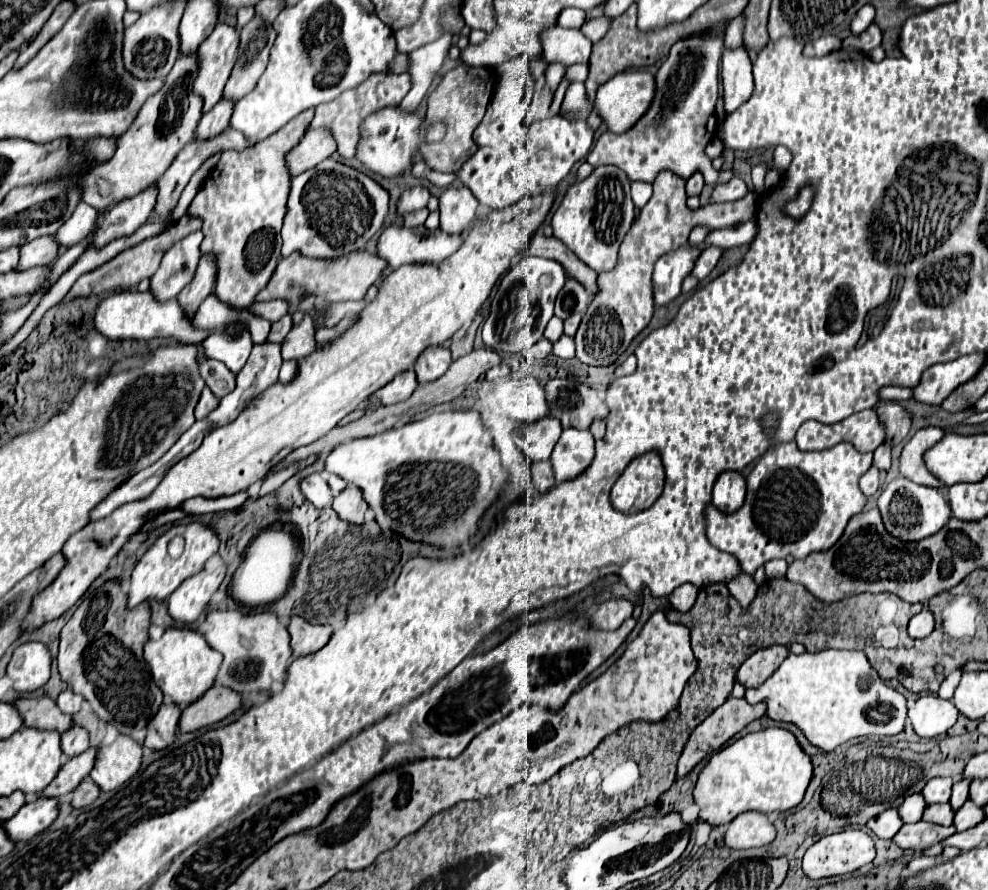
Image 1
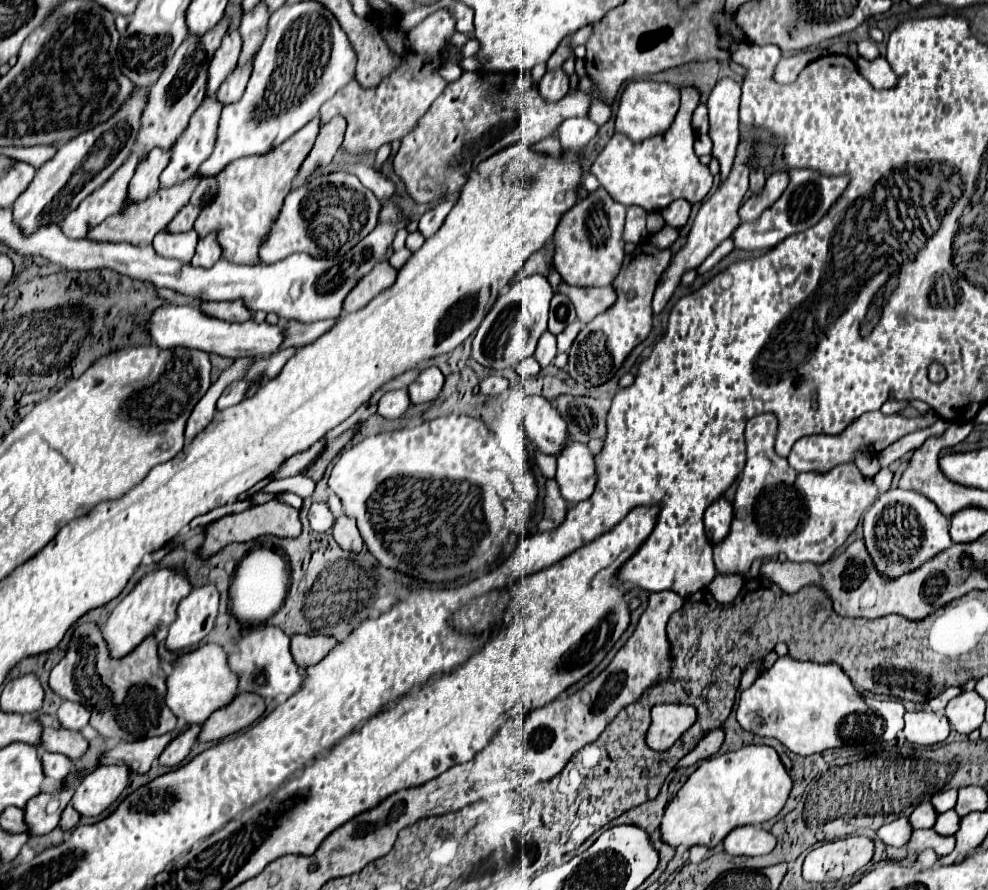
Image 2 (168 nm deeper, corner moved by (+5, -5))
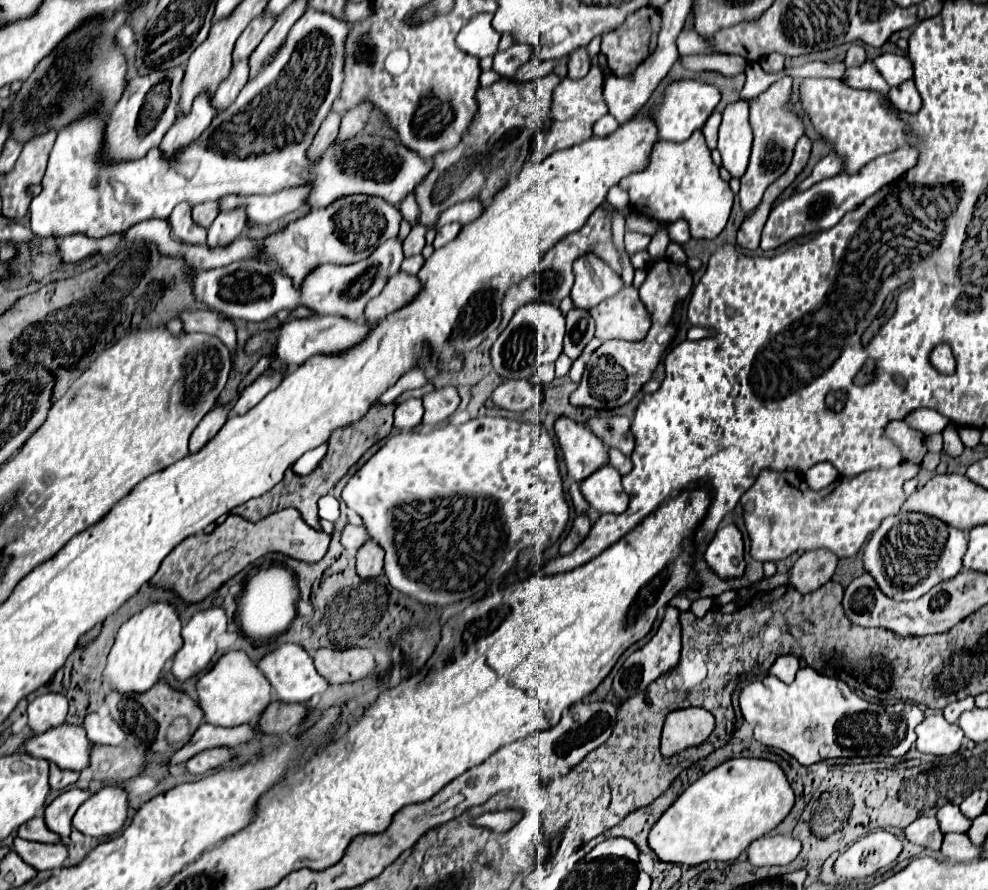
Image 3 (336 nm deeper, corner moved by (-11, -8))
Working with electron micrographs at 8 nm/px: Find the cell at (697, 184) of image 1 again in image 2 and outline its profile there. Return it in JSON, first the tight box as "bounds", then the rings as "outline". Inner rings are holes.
{"bounds":[662,200,690,228],"outline":[[[676,200],[676,202],[672,202],[672,206],[668,206],[668,208],[662,212],[662,216],[664,216],[664,220],[666,220],[668,226],[672,226],[672,228],[682,228],[682,226],[686,224],[688,216],[690,216],[690,206],[688,206],[688,202],[684,202],[684,200]]]}

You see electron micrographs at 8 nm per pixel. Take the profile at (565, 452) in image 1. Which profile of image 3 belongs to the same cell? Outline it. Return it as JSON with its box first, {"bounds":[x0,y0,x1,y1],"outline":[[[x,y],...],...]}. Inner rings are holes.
{"bounds":[580,463,628,513],"outline":[[[610,463],[580,481],[580,491],[598,513],[622,513],[628,507],[628,495],[620,485],[620,473]]]}

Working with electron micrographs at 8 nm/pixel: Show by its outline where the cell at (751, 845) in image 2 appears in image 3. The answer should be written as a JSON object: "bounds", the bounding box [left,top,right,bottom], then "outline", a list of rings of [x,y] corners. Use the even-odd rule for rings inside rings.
{"bounds":[746,835,800,867],"outline":[[[764,835],[746,849],[748,861],[754,867],[788,865],[800,853],[800,841],[790,835]]]}

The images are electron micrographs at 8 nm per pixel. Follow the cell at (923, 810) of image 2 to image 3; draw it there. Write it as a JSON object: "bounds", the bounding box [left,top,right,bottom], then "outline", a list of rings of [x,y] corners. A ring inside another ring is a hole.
{"bounds":[936,803,972,833],"outline":[[[952,803],[944,805],[938,811],[936,819],[938,819],[938,825],[940,825],[942,833],[950,833],[950,831],[954,831],[954,833],[966,833],[970,829],[970,825],[972,825],[972,819],[966,819],[960,813],[958,805],[952,805]]]}

